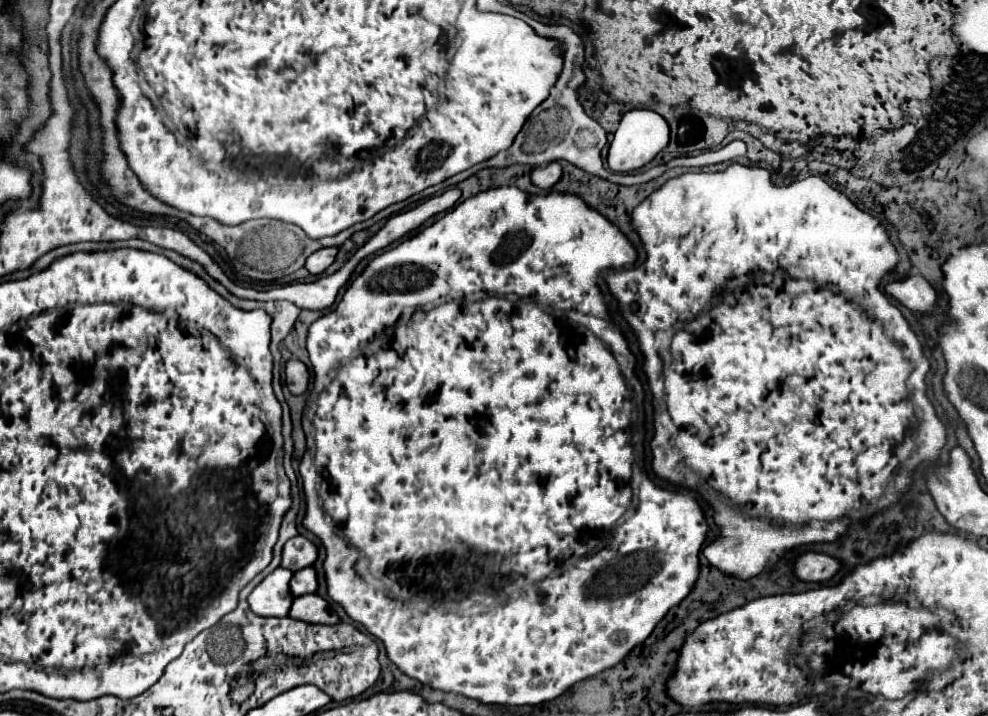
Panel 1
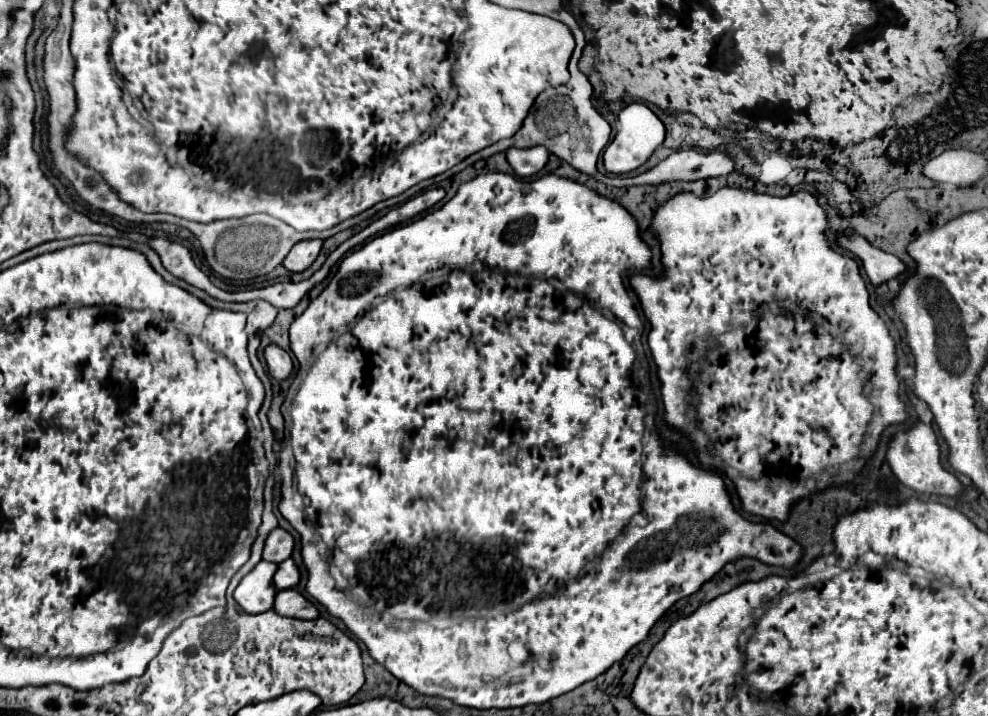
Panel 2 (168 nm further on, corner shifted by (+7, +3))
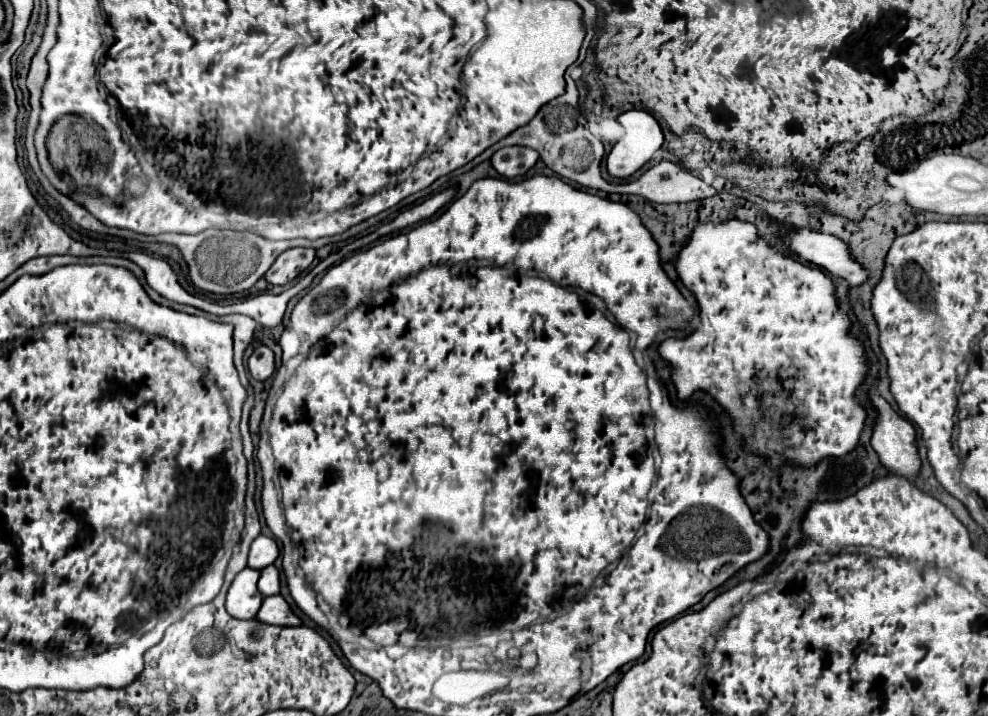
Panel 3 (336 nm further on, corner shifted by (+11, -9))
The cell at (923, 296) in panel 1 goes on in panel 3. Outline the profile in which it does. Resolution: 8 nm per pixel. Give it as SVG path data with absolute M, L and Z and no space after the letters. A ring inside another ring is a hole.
M792 228L786 246L802 260L824 268L832 276L846 280L850 286L860 286L868 276L858 262L852 262L852 258L848 258L848 246L844 246L844 242L838 238L804 228Z

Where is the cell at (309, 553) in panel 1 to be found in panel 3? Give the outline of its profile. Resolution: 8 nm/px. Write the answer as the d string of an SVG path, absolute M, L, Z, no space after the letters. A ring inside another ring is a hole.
M256 536L250 544L248 552L248 566L254 570L262 570L264 566L270 566L278 558L278 546L268 536Z

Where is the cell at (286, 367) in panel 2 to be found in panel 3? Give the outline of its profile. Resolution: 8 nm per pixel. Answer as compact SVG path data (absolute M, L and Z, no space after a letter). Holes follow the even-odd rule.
M258 346L248 358L248 372L254 380L268 380L274 368L274 352L268 346Z

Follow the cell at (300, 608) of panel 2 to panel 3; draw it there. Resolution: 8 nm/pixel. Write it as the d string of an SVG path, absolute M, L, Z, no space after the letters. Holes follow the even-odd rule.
M276 594L262 600L262 606L256 614L256 620L266 624L278 624L278 626L300 626L300 618L290 610L288 602Z

